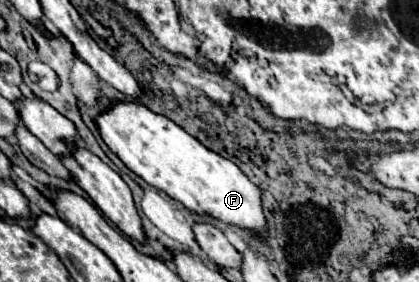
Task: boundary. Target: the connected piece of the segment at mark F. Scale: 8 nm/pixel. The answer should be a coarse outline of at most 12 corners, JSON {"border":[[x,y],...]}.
{"border":[[138,102],[96,116],[142,180],[256,234],[260,190]]}

